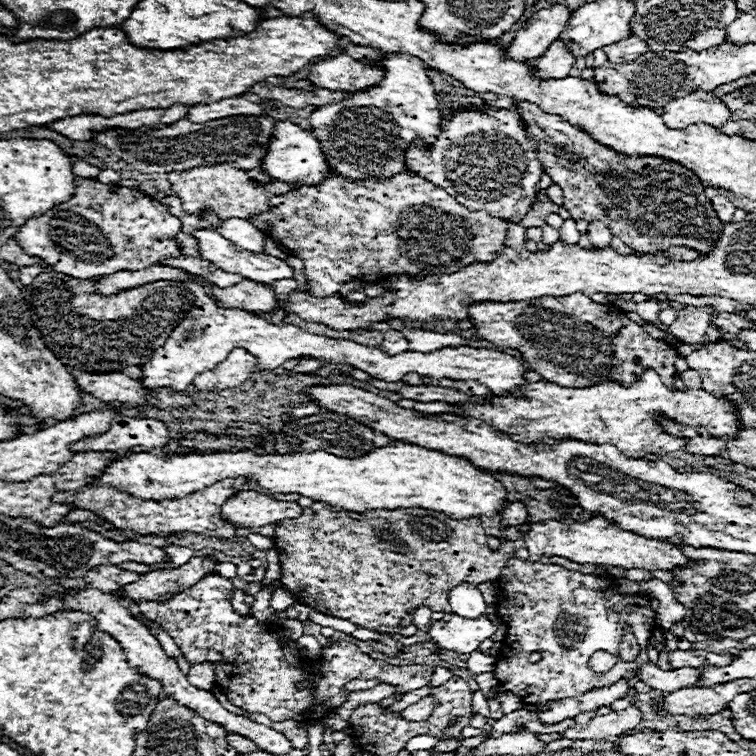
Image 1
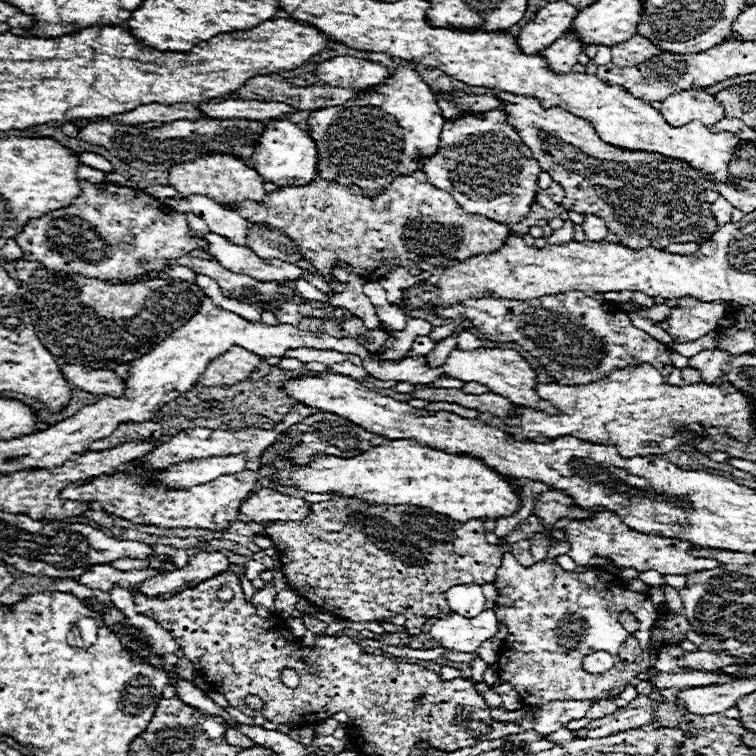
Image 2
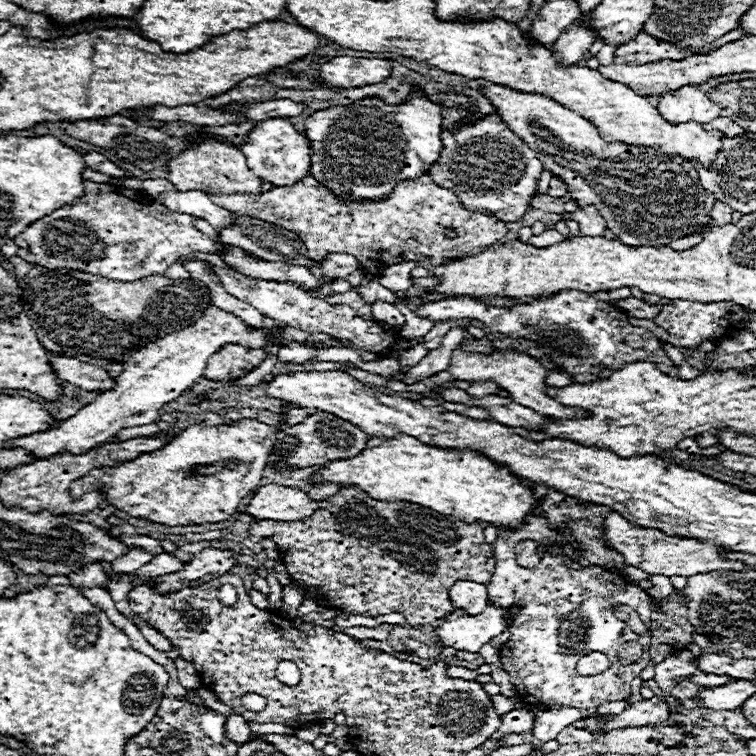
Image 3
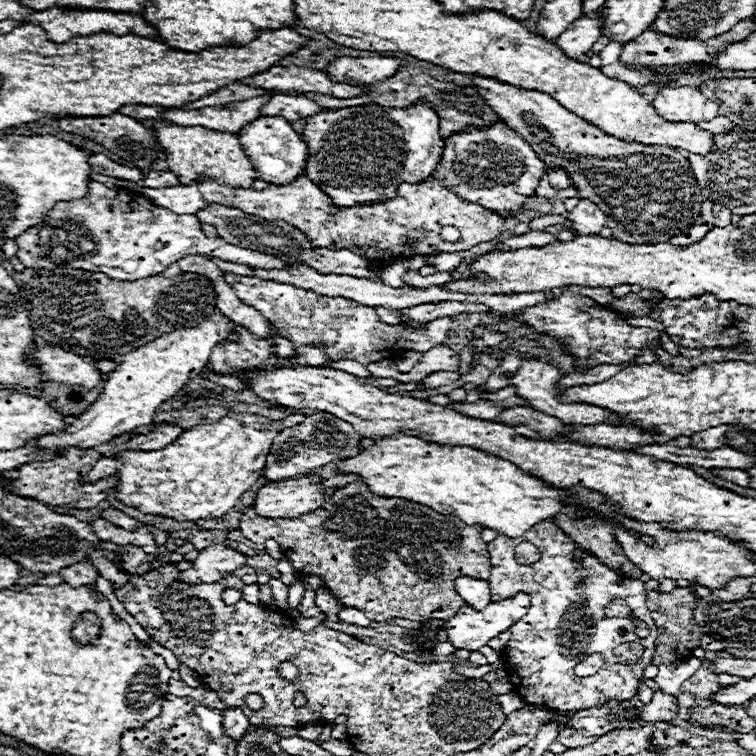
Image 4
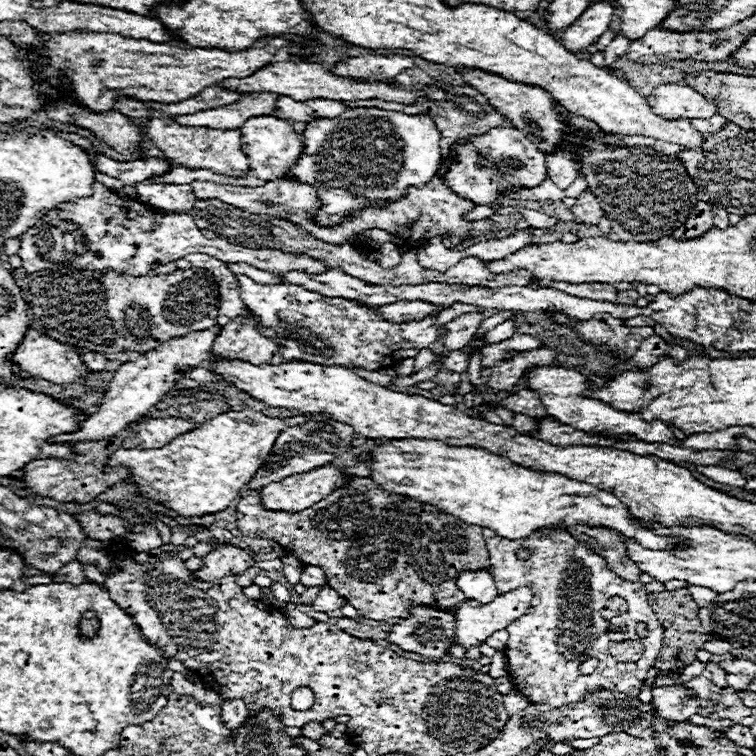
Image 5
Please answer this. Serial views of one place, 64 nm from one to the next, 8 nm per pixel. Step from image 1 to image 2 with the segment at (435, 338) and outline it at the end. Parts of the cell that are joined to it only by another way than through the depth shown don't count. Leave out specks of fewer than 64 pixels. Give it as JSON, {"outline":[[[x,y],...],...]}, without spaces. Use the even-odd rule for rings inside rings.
{"outline":[[[462,332],[458,336],[458,348],[460,350],[474,350],[474,348],[482,348],[482,340],[478,336],[474,336],[472,332]],[[418,336],[412,344],[412,350],[406,356],[426,356],[434,348],[434,342],[428,336]]]}

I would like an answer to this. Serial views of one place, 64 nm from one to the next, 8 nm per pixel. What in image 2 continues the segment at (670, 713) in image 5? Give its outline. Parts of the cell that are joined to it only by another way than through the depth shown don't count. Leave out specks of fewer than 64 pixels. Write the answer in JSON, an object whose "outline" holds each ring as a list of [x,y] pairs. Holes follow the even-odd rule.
{"outline":[[[638,696],[632,700],[626,708],[620,708],[618,712],[592,720],[586,728],[576,730],[580,736],[586,738],[604,738],[604,734],[616,734],[620,730],[630,730],[632,726],[646,726],[656,720],[656,700],[648,696]]]}

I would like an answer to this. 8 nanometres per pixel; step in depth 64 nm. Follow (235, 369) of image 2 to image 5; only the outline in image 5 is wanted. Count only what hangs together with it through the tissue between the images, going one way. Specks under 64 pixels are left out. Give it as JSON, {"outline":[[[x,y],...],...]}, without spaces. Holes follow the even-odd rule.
{"outline":[[[236,316],[222,326],[216,342],[212,344],[212,354],[222,358],[246,360],[252,364],[270,362],[278,352],[274,340],[260,334],[252,316]]]}

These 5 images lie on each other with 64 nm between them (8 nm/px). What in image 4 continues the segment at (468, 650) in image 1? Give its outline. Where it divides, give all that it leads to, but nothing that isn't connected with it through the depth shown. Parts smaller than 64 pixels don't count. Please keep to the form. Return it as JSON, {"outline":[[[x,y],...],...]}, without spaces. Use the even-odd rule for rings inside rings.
{"outline":[[[516,594],[512,598],[506,598],[506,600],[500,600],[500,602],[490,602],[484,610],[474,610],[472,606],[464,604],[446,624],[444,624],[444,630],[446,630],[446,636],[448,636],[448,642],[456,648],[464,648],[464,650],[480,650],[482,646],[488,644],[490,638],[498,636],[500,632],[508,630],[514,622],[518,622],[526,610],[530,606],[530,596],[528,594]]]}

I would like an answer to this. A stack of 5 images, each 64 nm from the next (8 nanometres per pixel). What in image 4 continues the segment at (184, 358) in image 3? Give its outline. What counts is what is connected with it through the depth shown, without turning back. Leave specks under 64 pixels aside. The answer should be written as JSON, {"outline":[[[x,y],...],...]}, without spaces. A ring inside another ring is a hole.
{"outline":[[[216,312],[196,328],[184,328],[172,334],[164,334],[162,338],[156,338],[156,342],[148,342],[146,346],[140,346],[130,354],[118,356],[118,368],[110,374],[100,398],[86,412],[76,416],[76,420],[72,418],[68,422],[68,430],[38,438],[38,448],[92,448],[96,444],[110,442],[110,438],[130,432],[138,426],[152,424],[156,408],[172,398],[188,380],[196,378],[202,372],[212,348],[220,340],[226,340],[232,328],[234,322]]]}

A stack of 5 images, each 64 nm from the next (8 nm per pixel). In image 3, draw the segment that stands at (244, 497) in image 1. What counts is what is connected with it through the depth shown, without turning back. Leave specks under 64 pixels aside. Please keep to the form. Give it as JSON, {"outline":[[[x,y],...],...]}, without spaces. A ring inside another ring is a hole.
{"outline":[[[268,484],[260,486],[244,510],[258,520],[296,522],[308,518],[316,510],[310,510],[310,496],[300,488]]]}

